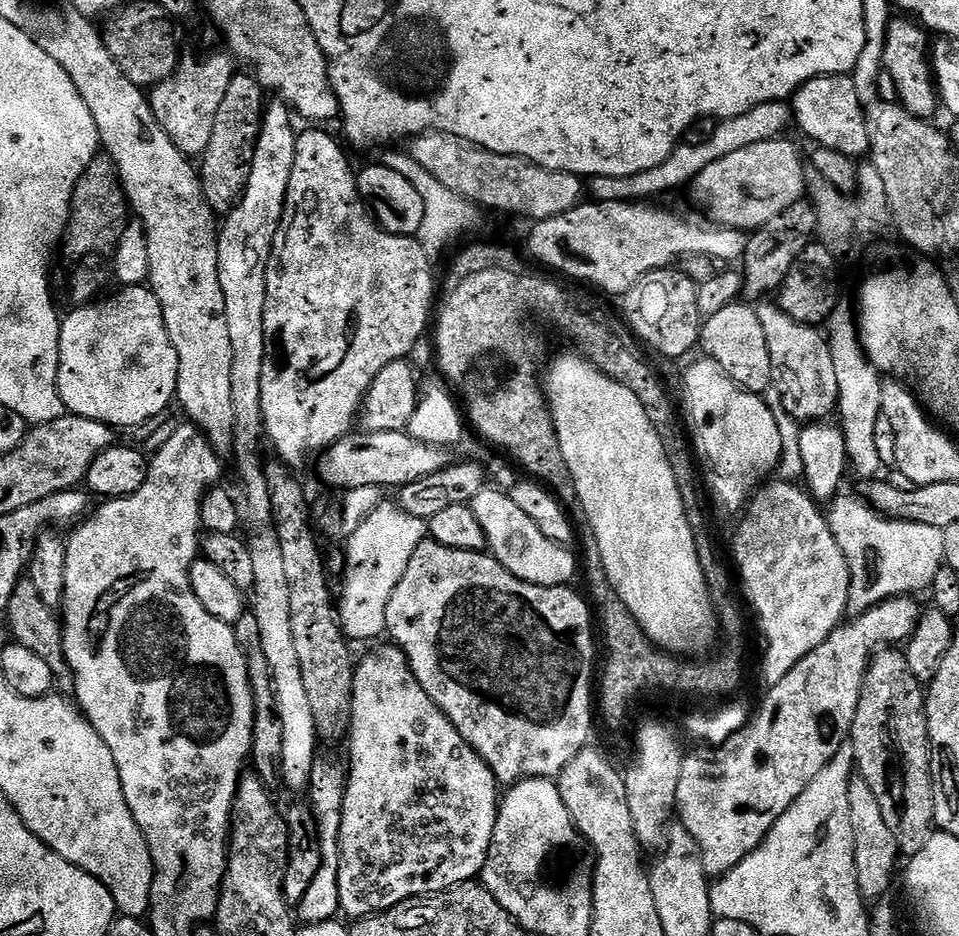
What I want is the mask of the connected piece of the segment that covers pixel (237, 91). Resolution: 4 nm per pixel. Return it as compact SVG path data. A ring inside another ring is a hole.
M252 74L233 75L232 81L226 86L222 106L218 106L218 114L214 117L214 132L210 134L210 142L200 157L202 164L199 163L198 166L203 196L212 212L218 216L226 216L235 208L246 182L249 181L265 107L266 92L258 83L257 77Z

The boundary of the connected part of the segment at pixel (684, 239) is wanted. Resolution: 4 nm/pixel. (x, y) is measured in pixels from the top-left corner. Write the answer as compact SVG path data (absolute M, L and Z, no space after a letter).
M581 202L566 214L554 218L537 220L531 225L532 233L528 236L528 248L536 260L541 260L548 268L561 272L564 276L573 276L576 280L585 280L612 296L627 297L632 288L645 274L655 268L675 265L685 256L706 254L715 260L739 261L748 245L748 236L737 232L735 228L724 228L711 218L687 220L668 208L655 208L652 202Z

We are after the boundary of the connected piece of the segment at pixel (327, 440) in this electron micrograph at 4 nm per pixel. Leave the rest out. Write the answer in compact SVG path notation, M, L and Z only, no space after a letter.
M312 126L309 132L301 131L296 138L296 157L294 158L294 170L290 170L290 186L286 194L286 202L284 203L284 213L282 214L282 222L278 226L278 234L274 238L274 246L272 253L268 259L268 269L266 270L266 310L264 311L264 365L262 366L262 414L264 415L264 434L267 443L272 443L272 448L276 451L275 459L279 463L288 465L293 470L299 470L304 463L308 460L308 452L319 453L321 450L327 450L336 444L346 435L353 431L352 423L357 423L358 417L362 412L362 405L364 402L364 395L370 390L370 386L374 382L374 378L378 378L378 374L386 366L390 366L390 362L395 360L405 359L409 354L408 351L415 346L420 340L420 335L424 332L424 327L429 327L430 318L428 322L428 315L433 315L434 306L432 308L432 264L433 261L426 254L426 250L422 250L419 239L410 236L395 236L390 234L385 228L381 228L376 223L375 219L370 215L368 206L365 204L364 199L360 197L360 191L356 188L357 173L352 172L352 164L344 157L344 152L340 149L340 144L328 132L323 132L323 127Z

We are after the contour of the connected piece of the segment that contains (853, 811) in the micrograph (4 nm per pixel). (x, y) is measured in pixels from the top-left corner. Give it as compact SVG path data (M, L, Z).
M853 775L846 785L846 795L850 798L850 826L854 830L854 866L858 874L858 886L865 901L876 902L880 895L892 884L892 875L896 872L896 859L902 853L894 834L886 827L878 798L871 792L870 786L859 776Z

